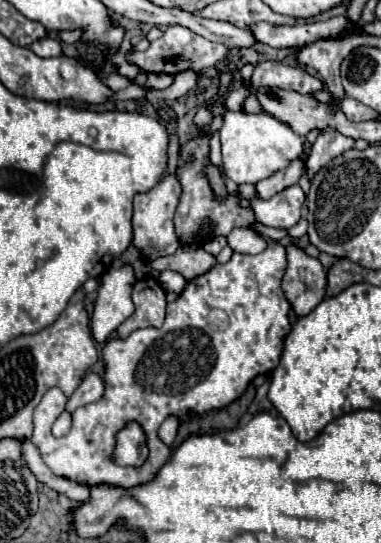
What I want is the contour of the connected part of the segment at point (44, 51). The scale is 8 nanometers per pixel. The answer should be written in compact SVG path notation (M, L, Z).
M43 37L43 39L35 41L35 43L31 45L31 51L33 51L35 55L39 55L39 57L59 57L59 55L61 55L59 43L57 43L55 39L51 39L51 37Z

